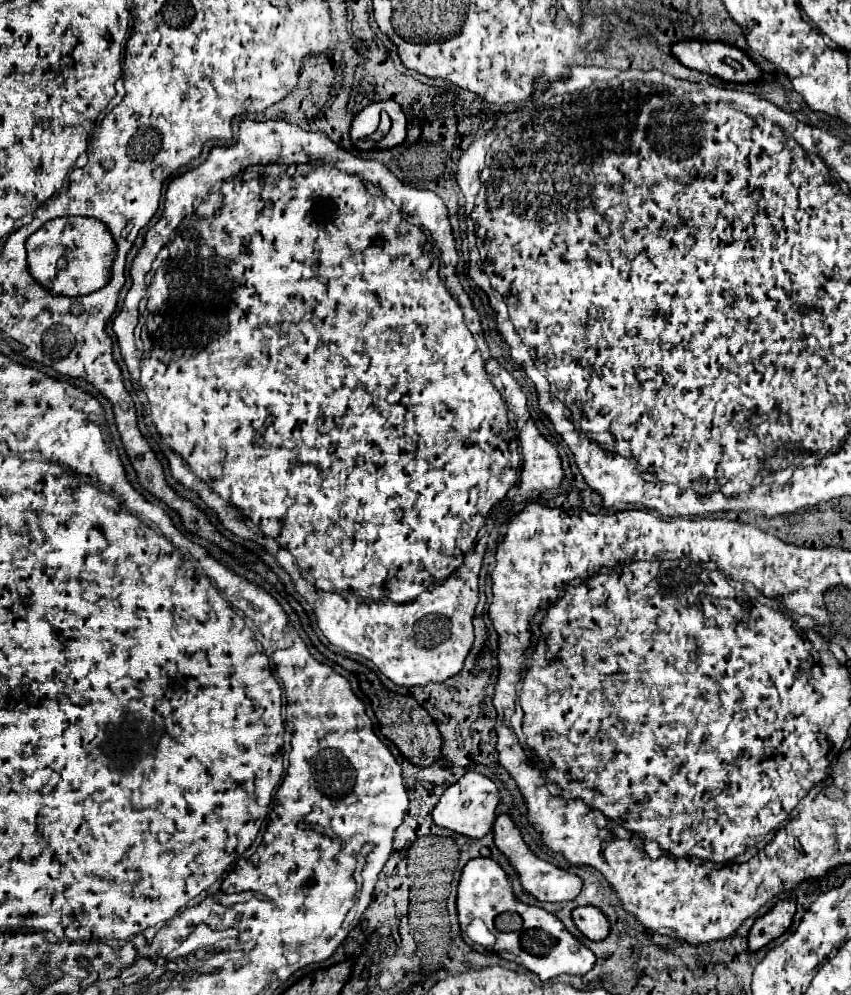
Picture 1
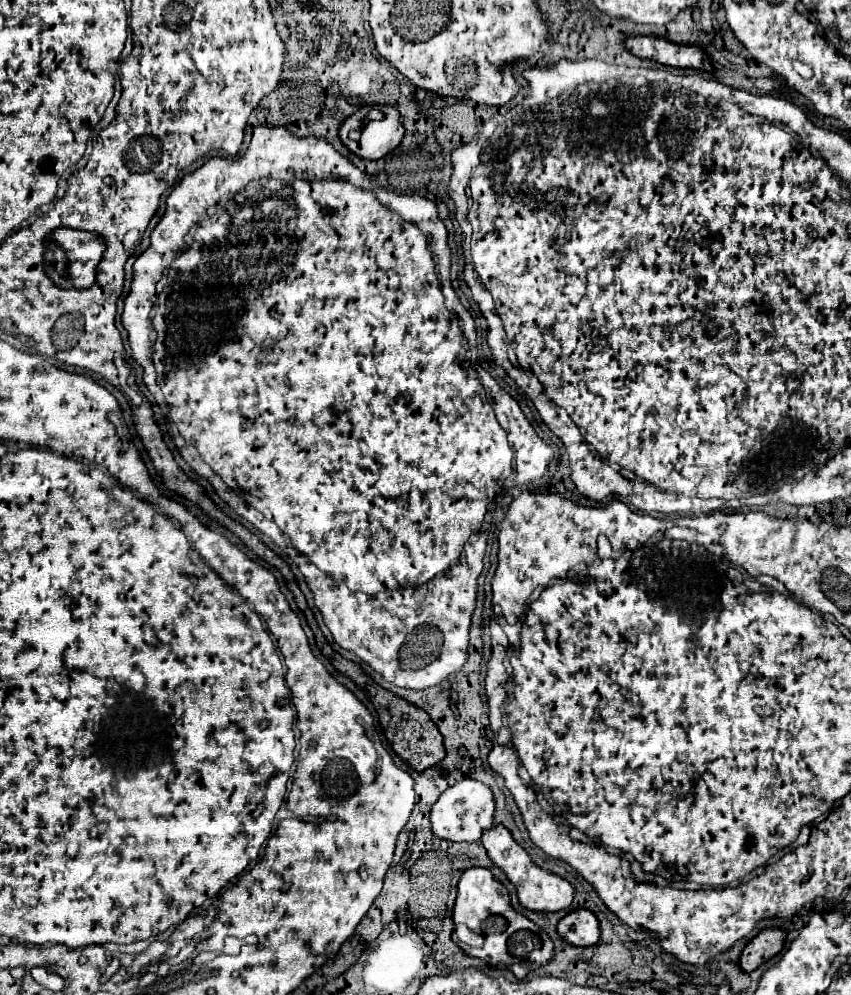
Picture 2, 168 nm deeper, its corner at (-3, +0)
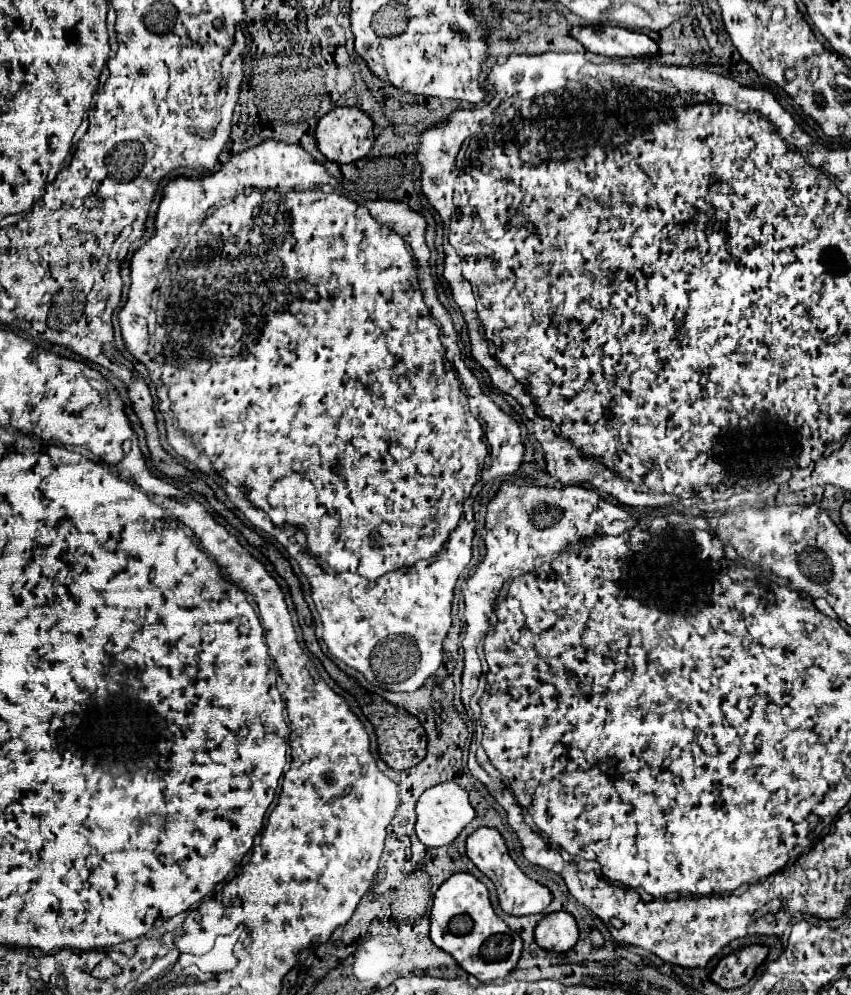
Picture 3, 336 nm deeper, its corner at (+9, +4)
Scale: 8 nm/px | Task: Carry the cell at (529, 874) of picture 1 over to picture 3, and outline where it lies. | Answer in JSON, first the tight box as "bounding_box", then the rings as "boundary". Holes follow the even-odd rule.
{"bounding_box":[465,827,553,917],"boundary":[[[481,827],[477,831],[473,831],[467,841],[465,841],[465,847],[467,847],[467,857],[475,863],[475,867],[479,871],[483,871],[493,883],[495,883],[495,889],[497,889],[497,897],[499,897],[499,905],[501,909],[507,913],[507,915],[513,915],[513,917],[525,917],[525,915],[535,915],[535,913],[541,913],[553,899],[551,891],[543,885],[539,885],[537,881],[529,879],[515,863],[513,859],[509,857],[509,851],[507,851],[507,845],[505,845],[505,839],[501,837],[501,833],[497,829],[491,829],[491,827]]]}

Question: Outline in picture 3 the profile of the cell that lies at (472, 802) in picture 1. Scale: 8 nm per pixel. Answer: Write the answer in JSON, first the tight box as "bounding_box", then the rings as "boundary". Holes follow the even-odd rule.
{"bounding_box":[415,783,475,847],"boundary":[[[439,783],[431,789],[427,789],[419,801],[417,801],[417,823],[415,823],[415,833],[419,841],[427,847],[443,847],[449,845],[463,829],[465,825],[475,817],[473,807],[469,805],[467,791],[461,789],[457,783]]]}

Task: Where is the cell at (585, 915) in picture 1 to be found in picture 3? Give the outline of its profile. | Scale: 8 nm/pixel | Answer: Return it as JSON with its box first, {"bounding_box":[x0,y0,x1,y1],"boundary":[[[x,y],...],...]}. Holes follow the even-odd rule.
{"bounding_box":[535,911,577,953],"boundary":[[[565,911],[545,915],[535,927],[535,943],[545,951],[565,953],[577,943],[577,937],[577,923]]]}

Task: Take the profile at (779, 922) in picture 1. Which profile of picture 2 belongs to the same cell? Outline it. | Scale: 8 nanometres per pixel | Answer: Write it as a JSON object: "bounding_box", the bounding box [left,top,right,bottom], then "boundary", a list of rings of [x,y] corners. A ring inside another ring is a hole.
{"bounding_box":[739,927,787,973],"boundary":[[[777,927],[761,929],[743,949],[739,957],[741,969],[749,973],[749,971],[755,971],[765,961],[769,961],[773,955],[777,955],[783,949],[785,937],[787,937],[785,929],[777,929]]]}

